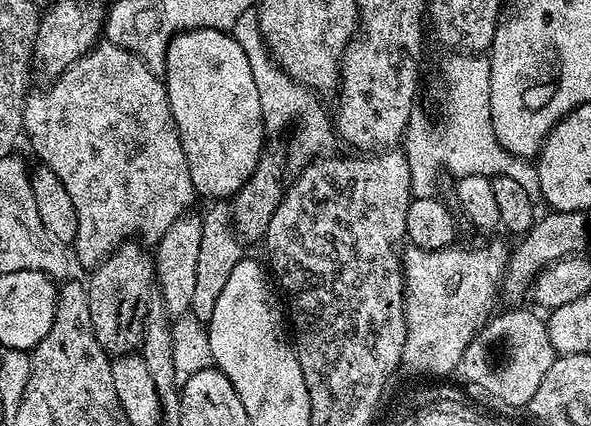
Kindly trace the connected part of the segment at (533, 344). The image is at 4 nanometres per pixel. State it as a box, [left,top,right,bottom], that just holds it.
[460,311,556,408]

